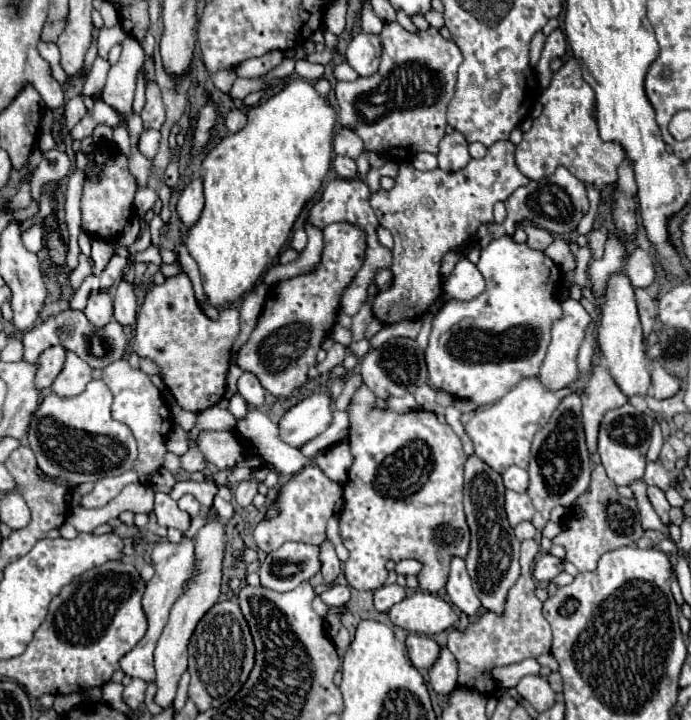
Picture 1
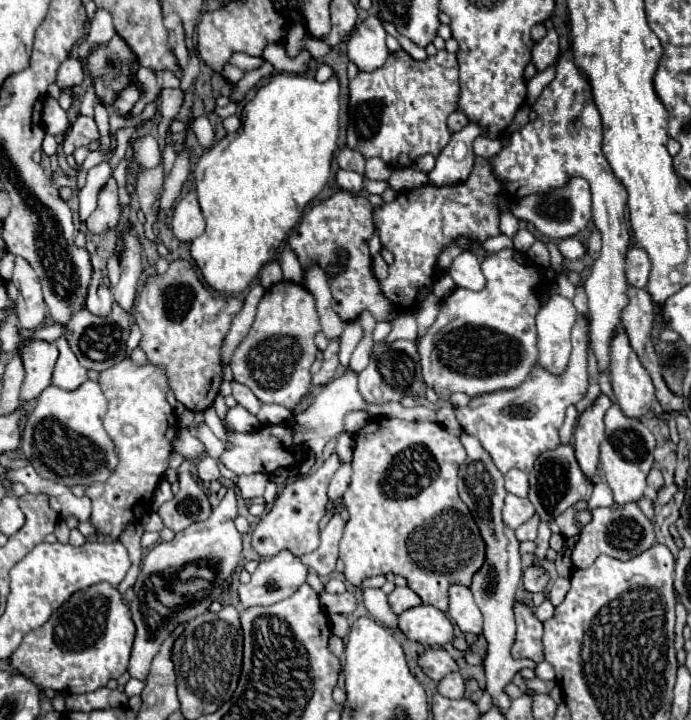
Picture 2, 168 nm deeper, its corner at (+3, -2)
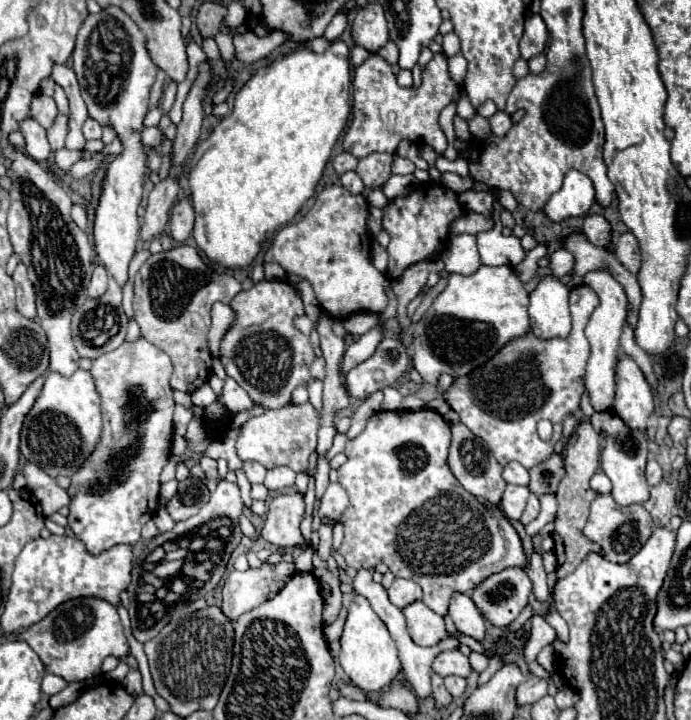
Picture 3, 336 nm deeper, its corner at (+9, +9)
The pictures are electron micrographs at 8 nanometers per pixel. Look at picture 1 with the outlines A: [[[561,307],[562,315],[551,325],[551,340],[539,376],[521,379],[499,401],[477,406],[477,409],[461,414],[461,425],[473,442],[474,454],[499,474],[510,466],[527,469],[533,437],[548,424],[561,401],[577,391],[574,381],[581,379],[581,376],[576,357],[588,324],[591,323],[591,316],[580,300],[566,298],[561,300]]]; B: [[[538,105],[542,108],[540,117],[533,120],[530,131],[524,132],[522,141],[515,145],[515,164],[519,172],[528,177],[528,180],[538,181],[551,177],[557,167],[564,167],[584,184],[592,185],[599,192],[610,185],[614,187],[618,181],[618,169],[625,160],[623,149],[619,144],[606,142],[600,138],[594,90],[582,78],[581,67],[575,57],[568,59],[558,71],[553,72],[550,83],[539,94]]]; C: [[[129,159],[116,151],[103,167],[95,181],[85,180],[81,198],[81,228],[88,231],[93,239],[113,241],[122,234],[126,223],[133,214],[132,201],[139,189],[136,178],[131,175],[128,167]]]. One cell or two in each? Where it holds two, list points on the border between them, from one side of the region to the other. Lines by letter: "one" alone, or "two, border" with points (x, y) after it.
A: two, border (539, 376), (539, 380), (549, 389), (557, 390), (563, 386), (573, 385)
B: one
C: one

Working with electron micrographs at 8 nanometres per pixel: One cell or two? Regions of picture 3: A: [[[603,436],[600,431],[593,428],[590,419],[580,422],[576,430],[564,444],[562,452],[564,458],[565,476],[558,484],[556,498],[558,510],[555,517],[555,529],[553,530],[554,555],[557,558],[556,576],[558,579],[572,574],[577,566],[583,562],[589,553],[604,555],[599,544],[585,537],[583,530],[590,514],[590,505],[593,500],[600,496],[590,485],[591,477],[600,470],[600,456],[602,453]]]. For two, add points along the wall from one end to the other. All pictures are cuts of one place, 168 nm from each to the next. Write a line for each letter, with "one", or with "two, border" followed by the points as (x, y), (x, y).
A: one

